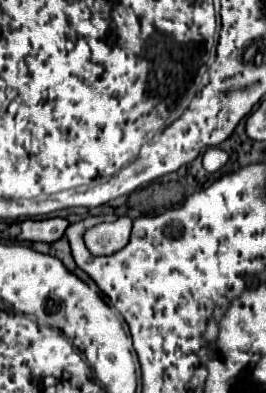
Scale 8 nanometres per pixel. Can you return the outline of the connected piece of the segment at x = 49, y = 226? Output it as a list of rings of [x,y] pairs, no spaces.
[[[46,218],[46,220],[24,220],[20,222],[18,240],[30,242],[56,242],[64,236],[68,220],[64,218]]]

